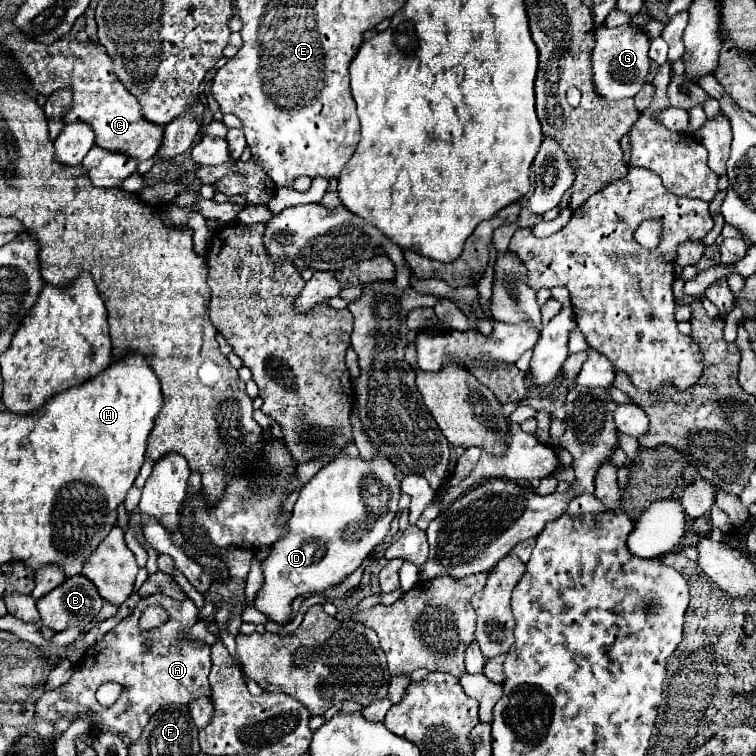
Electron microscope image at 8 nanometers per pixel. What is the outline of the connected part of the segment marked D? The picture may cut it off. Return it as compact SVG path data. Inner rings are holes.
M380 452L370 460L362 456L338 454L330 464L326 464L316 476L312 476L298 492L298 500L288 520L288 536L274 544L270 556L264 560L264 586L256 594L256 608L264 612L270 620L278 624L290 622L290 604L296 596L308 592L322 592L328 586L340 584L348 574L352 574L372 550L388 536L390 522L396 516L400 500L400 478L396 476L396 466Z

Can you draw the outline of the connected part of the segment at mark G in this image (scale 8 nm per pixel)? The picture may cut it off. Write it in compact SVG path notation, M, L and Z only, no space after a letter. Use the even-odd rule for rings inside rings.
M622 24L618 28L596 28L596 46L592 52L592 72L594 86L608 100L630 98L640 92L644 86L650 58L648 58L648 36L642 30L636 30L630 24Z

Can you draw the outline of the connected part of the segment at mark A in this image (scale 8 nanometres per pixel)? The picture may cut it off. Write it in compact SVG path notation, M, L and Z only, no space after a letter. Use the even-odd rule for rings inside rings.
M150 596L150 600L138 602L134 612L126 616L116 628L112 628L104 640L96 642L86 650L84 664L80 664L70 678L68 684L46 692L38 704L36 712L42 720L54 722L60 716L70 716L70 718L88 718L88 712L96 712L102 728L94 728L96 732L112 732L118 736L128 736L132 742L138 740L142 728L148 724L150 716L166 706L166 704L188 704L190 700L204 696L208 698L210 694L210 684L208 684L208 672L210 672L210 646L200 640L186 640L186 642L174 642L174 636L182 632L184 628L192 626L198 620L198 608L196 604L186 598L186 600L172 600L168 596ZM148 606L162 606L166 614L170 616L168 622L152 628L152 630L142 630L138 626L138 620L142 612ZM144 642L152 642L152 648L144 652ZM106 682L116 682L122 686L122 694L112 706L102 706L96 700L96 690L100 684Z

